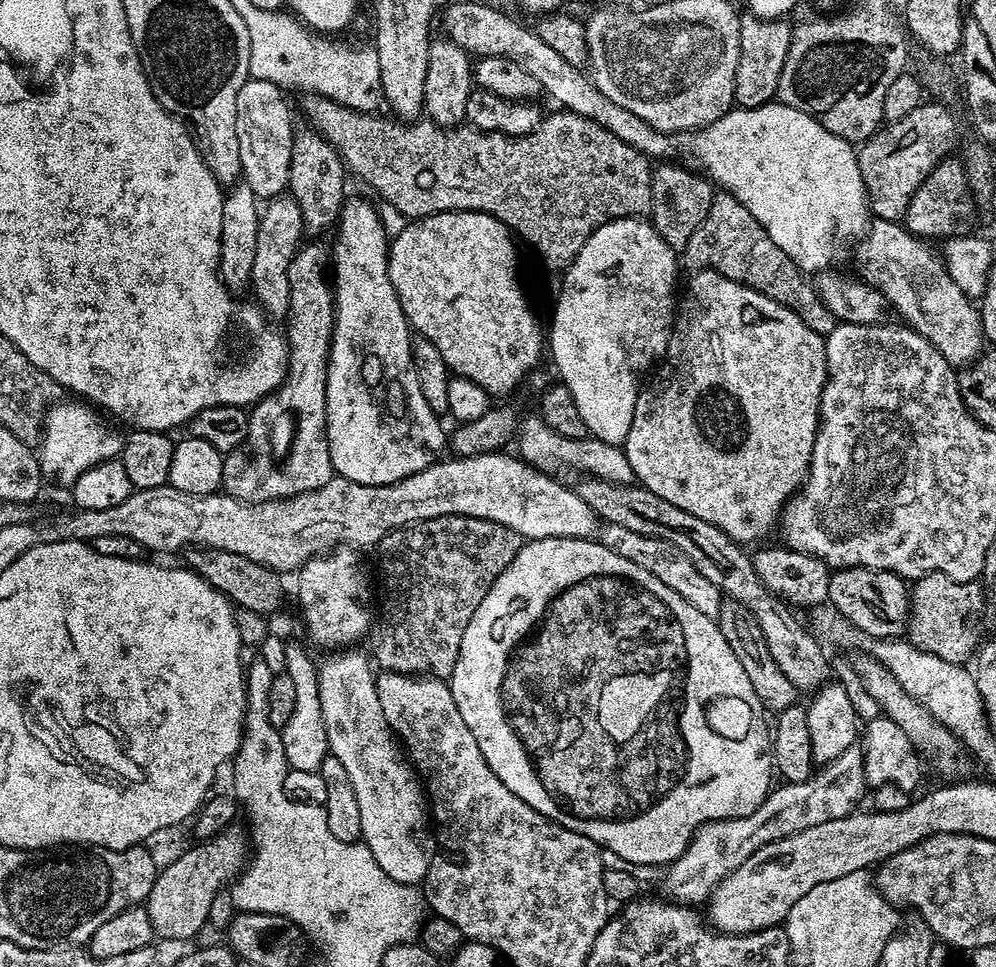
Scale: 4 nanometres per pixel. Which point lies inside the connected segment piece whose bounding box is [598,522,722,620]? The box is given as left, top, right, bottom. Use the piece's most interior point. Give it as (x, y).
(655, 555)

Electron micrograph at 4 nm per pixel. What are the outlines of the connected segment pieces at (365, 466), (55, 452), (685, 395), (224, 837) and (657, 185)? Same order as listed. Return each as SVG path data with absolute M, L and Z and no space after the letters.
M352 198L345 199L343 208L340 209L340 214L338 217L338 227L335 229L336 232L336 245L331 245L330 248L330 260L334 265L336 264L336 280L334 276L334 303L336 306L336 317L334 318L334 326L332 327L332 345L330 346L330 354L328 355L328 377L326 378L326 430L328 431L328 449L330 450L330 458L332 459L332 471L337 476L346 478L350 482L362 482L363 484L393 484L398 482L402 478L407 476L413 476L418 474L422 470L426 470L431 464L441 455L439 454L443 448L446 448L446 432L444 436L444 428L440 425L441 417L434 410L430 410L430 406L426 402L426 398L422 398L422 386L418 386L418 374L414 370L414 362L412 361L412 338L414 335L413 329L408 323L406 314L402 310L400 305L400 299L398 294L394 290L392 285L392 279L388 273L388 249L390 247L390 232L384 229L384 224L380 221L380 212L371 204L368 200L352 200Z
M57 402L44 416L44 430L38 445L38 457L43 475L57 485L71 486L90 466L103 460L115 460L124 446L124 436L116 433L95 407L84 402Z
M712 268L691 273L690 279L692 281L685 292L683 289L682 299L674 316L672 337L668 343L668 351L664 353L659 365L660 373L652 381L649 379L646 386L641 387L640 397L634 406L634 422L630 422L630 434L626 434L622 447L632 467L633 477L643 487L658 494L658 498L686 510L686 514L694 514L694 518L702 518L702 522L718 526L718 530L725 532L737 544L755 545L760 542L755 540L774 532L785 504L796 495L808 475L816 431L820 428L820 399L828 381L828 363L824 353L825 337L814 334L814 330L810 330L810 326L806 326L806 322L802 322L802 318L798 318L798 314L794 314L786 306L766 298L766 294L758 294L758 290L750 290L726 278Z
M233 826L227 832L218 832L210 840L193 843L193 848L189 852L181 854L177 860L172 860L168 865L159 869L154 886L146 898L146 907L150 914L153 933L157 937L165 936L168 940L188 940L191 936L196 936L200 932L200 927L207 925L210 914L210 904L214 901L214 896L220 892L233 878L239 877L246 867L246 861L250 856L250 840Z
M660 162L653 167L650 223L673 252L683 253L686 242L690 242L690 234L694 234L702 218L706 218L713 195L712 181L699 171L686 168L679 162Z

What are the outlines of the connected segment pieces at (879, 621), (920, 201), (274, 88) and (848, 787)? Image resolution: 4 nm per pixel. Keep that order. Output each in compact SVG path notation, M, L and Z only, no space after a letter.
M837 568L830 578L827 603L865 637L900 638L908 626L910 588L905 577L897 576L895 572L875 568Z
M945 159L937 163L932 173L924 179L922 186L910 198L908 213L904 215L903 223L914 236L929 238L951 238L953 236L967 236L973 231L972 215L978 211L972 199L972 191L968 189L968 180L964 176L963 163Z
M249 78L242 90L238 90L236 103L236 129L238 130L238 150L242 162L242 180L250 186L250 190L257 198L271 198L281 195L288 187L290 162L292 161L292 112L288 109L288 100L285 89L274 82L253 80Z
M859 747L842 750L838 758L813 774L807 784L784 782L779 785L780 789L769 791L764 807L754 814L701 824L685 843L682 855L663 869L663 895L674 904L699 905L699 900L700 903L707 901L713 889L731 872L738 870L738 866L742 866L742 862L746 862L746 858L750 858L750 854L757 852L763 844L781 840L827 820L852 815L857 811L859 804L856 803L863 798L864 792L866 796L865 759L865 753Z

